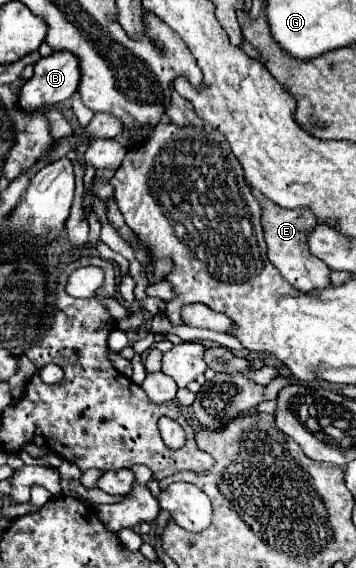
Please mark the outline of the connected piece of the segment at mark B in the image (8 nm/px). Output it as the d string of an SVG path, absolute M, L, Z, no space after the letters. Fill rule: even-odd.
M55 51L49 57L43 57L35 63L35 75L21 87L19 93L19 105L25 111L37 111L39 107L49 107L55 103L61 103L69 99L81 81L81 69L79 69L79 59L71 51Z

